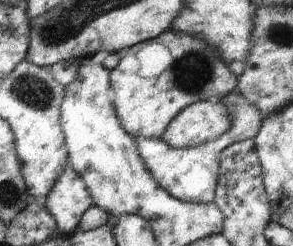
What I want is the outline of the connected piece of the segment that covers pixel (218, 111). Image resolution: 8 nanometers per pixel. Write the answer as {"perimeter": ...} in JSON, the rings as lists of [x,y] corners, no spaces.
{"perimeter":[[[223,100],[198,101],[174,117],[161,139],[173,149],[188,149],[216,141],[231,125],[232,117]]]}

